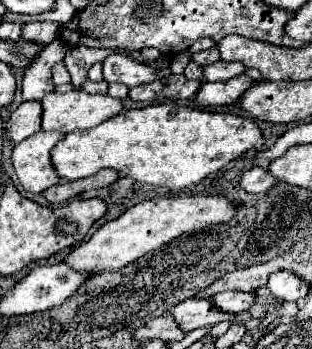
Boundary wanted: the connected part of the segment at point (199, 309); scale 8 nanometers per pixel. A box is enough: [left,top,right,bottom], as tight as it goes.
[169,299,233,333]

